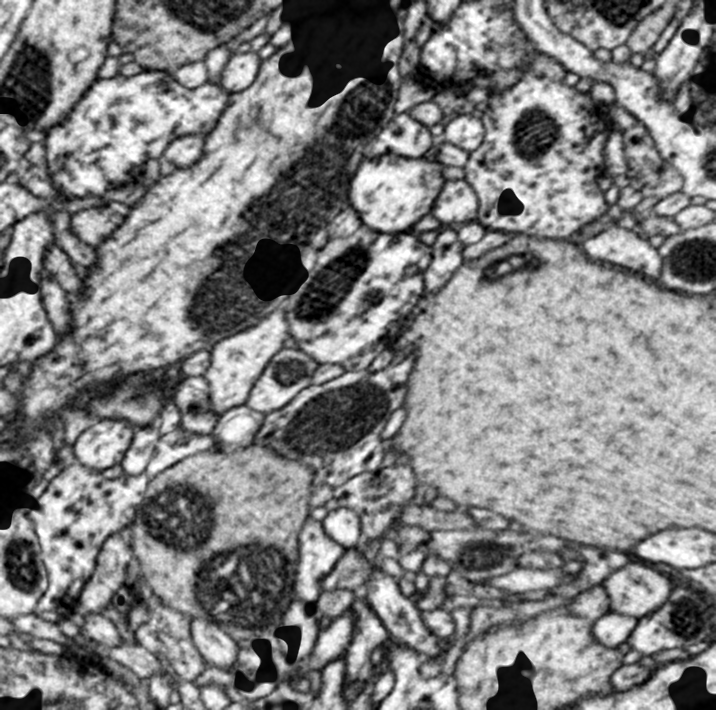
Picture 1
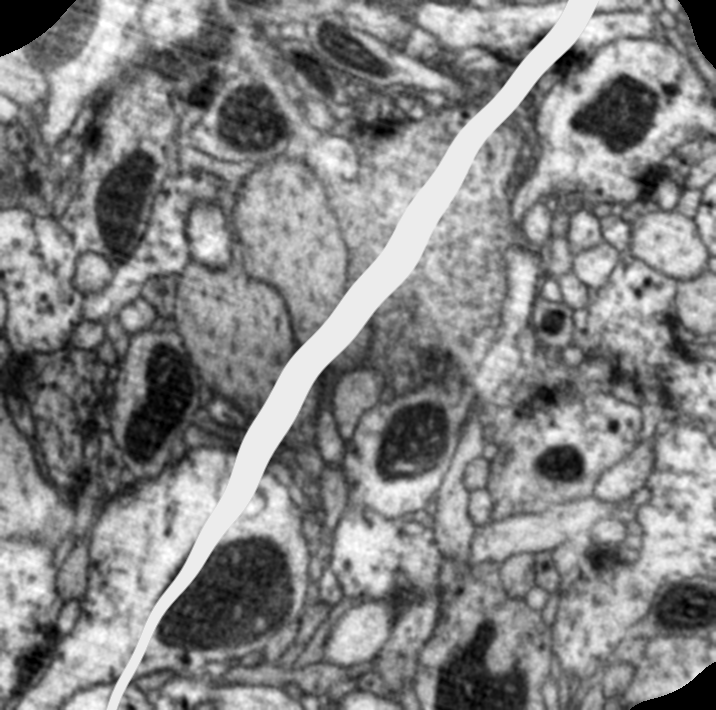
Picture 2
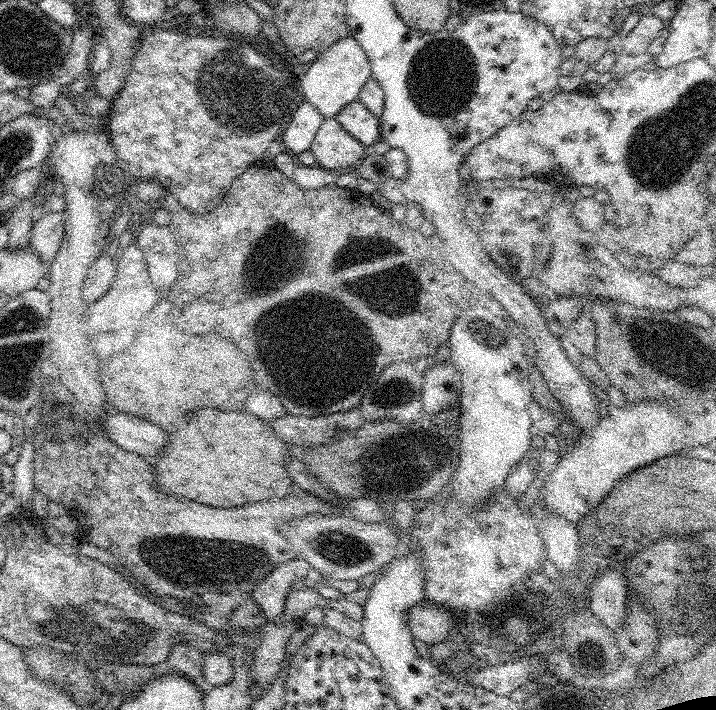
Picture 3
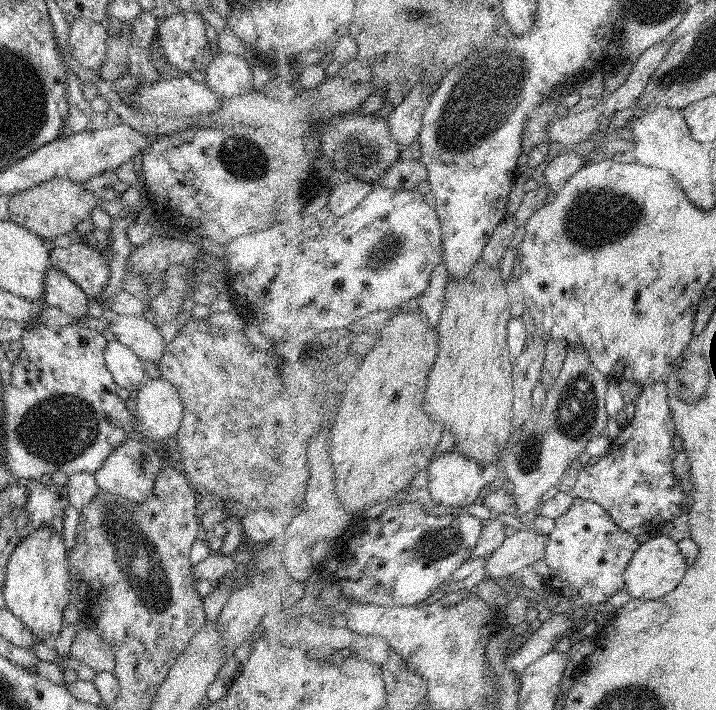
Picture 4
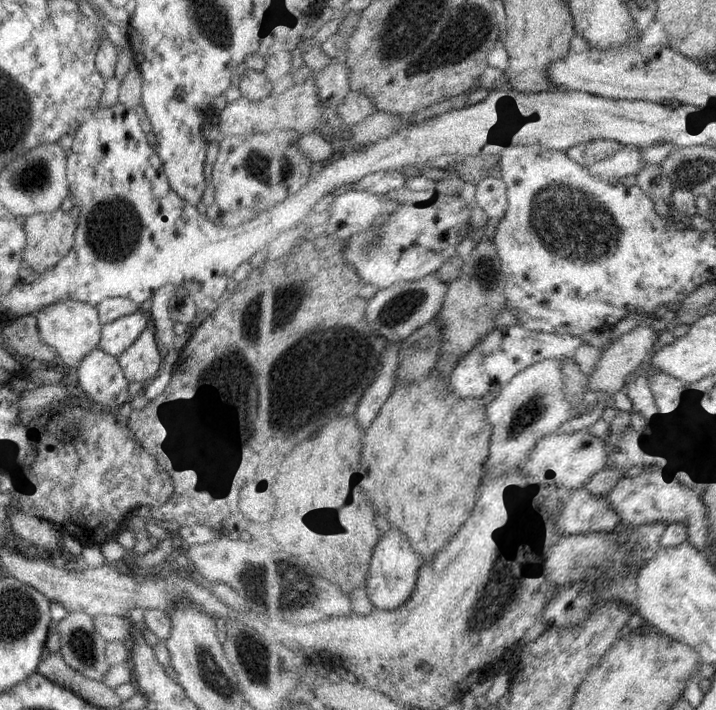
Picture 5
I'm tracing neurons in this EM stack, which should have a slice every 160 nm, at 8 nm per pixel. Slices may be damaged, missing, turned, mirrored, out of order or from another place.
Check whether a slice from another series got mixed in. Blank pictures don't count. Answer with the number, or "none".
1

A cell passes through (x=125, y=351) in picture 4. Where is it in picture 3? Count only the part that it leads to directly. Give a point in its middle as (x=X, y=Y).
(x=358, y=122)

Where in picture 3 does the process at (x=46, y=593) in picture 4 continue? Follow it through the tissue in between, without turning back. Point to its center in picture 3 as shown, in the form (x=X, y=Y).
(x=11, y=43)

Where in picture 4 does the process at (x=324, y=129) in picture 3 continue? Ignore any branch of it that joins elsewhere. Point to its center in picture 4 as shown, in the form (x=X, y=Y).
(x=158, y=407)

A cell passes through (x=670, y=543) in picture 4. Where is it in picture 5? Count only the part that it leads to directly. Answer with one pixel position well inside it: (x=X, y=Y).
(x=677, y=591)

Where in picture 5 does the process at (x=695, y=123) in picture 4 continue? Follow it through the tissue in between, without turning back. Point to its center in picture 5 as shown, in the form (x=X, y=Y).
(x=629, y=161)

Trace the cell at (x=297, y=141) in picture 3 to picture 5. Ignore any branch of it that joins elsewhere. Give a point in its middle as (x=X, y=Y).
(x=99, y=375)

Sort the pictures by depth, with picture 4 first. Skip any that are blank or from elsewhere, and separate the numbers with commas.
4, 2, 5, 3

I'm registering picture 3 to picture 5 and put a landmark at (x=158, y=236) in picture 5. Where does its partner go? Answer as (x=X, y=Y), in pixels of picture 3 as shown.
(x=438, y=127)

